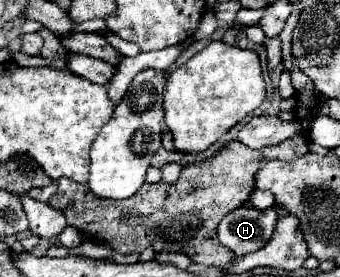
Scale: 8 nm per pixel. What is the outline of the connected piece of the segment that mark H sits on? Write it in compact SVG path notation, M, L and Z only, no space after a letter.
M240 206L222 218L218 226L218 238L238 258L256 252L268 244L276 228L278 208L246 208Z

